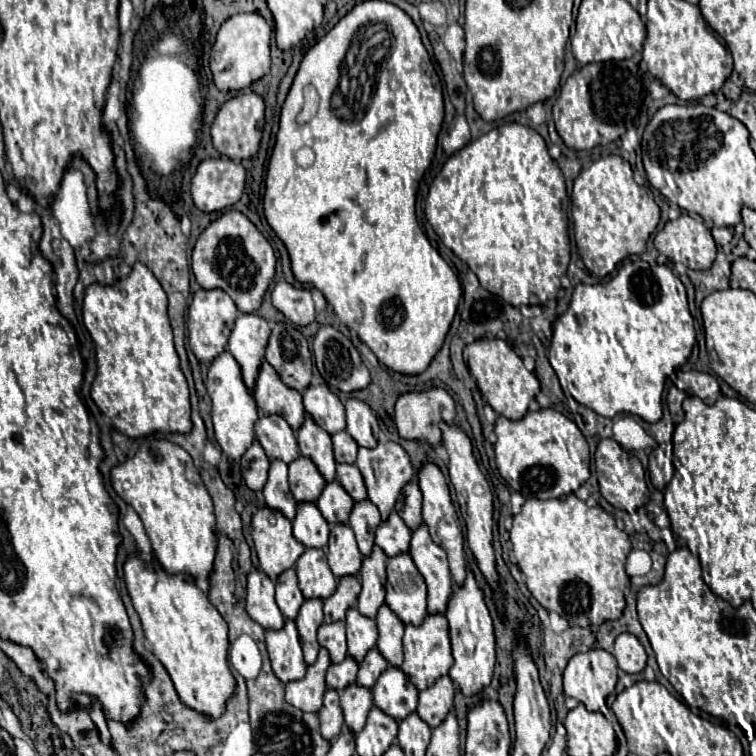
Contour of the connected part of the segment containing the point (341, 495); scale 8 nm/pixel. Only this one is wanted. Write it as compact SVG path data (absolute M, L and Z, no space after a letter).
M332 481L324 487L316 505L330 525L334 525L334 521L342 521L342 525L346 525L354 501L350 501L350 495L342 489L342 485L338 485L338 481Z

